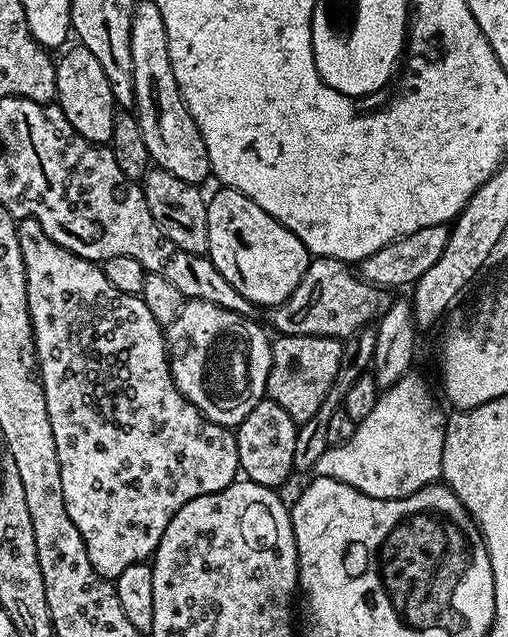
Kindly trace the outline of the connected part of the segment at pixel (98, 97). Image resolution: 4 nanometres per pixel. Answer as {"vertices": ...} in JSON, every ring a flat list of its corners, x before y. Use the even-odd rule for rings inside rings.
{"vertices":[[79,45,72,46,63,52,65,55,56,63,55,102,62,109,62,113,66,113,66,121,70,121,70,125,74,125,74,129,82,133,82,137,92,143,107,144,112,138,114,117,118,110,114,93,110,93,110,81,106,81,102,61,98,61,98,57,90,53,90,49]]}

